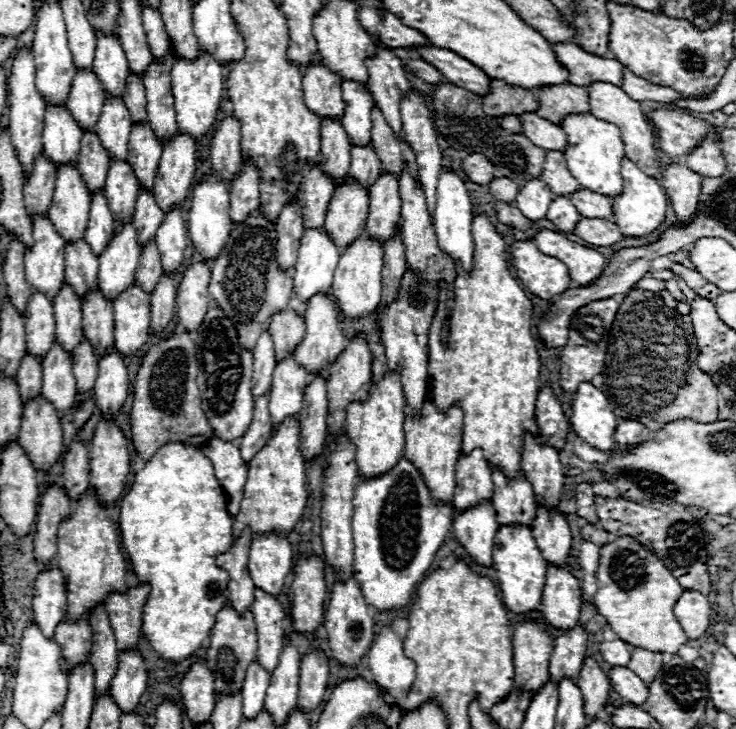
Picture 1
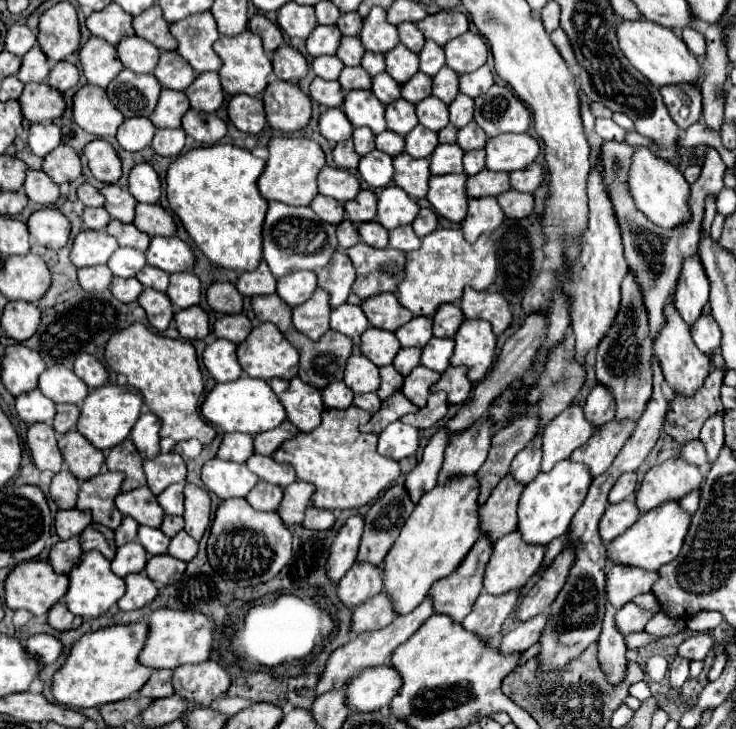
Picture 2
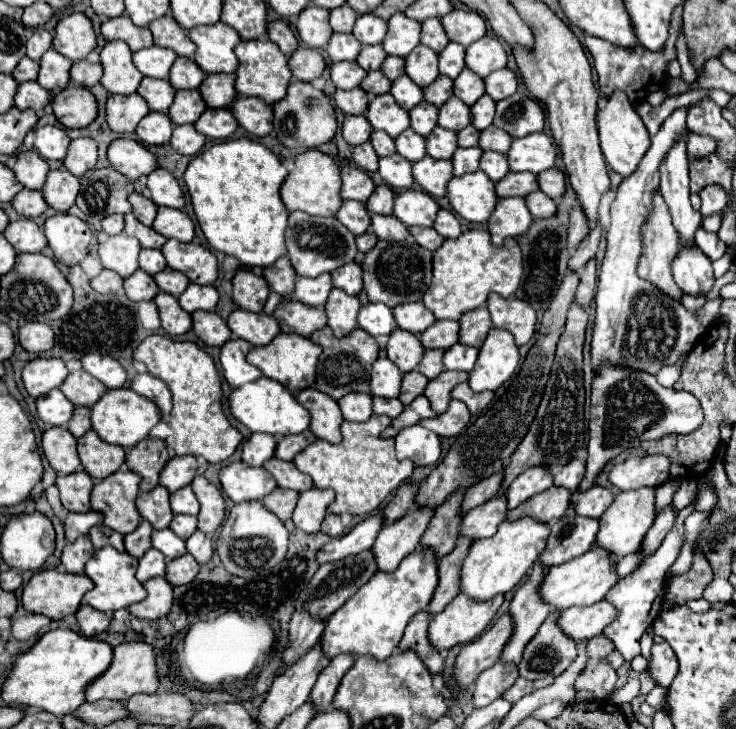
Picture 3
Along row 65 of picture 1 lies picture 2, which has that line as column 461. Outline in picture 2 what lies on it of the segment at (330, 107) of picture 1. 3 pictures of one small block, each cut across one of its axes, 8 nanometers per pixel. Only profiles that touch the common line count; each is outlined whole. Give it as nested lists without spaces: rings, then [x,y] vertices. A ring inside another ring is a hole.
[[[442,304],[436,310],[434,318],[432,318],[434,336],[438,336],[438,338],[452,338],[456,334],[456,330],[460,328],[462,320],[464,320],[464,314],[462,314],[462,310],[458,306]]]

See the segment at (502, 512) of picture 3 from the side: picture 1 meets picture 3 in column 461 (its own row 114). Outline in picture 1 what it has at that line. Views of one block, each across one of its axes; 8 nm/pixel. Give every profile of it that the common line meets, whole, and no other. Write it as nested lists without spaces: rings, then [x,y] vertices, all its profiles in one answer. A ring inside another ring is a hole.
[[[522,114],[520,120],[524,124],[524,136],[528,136],[536,146],[540,146],[544,150],[566,152],[568,136],[560,126],[544,120],[536,114]]]

